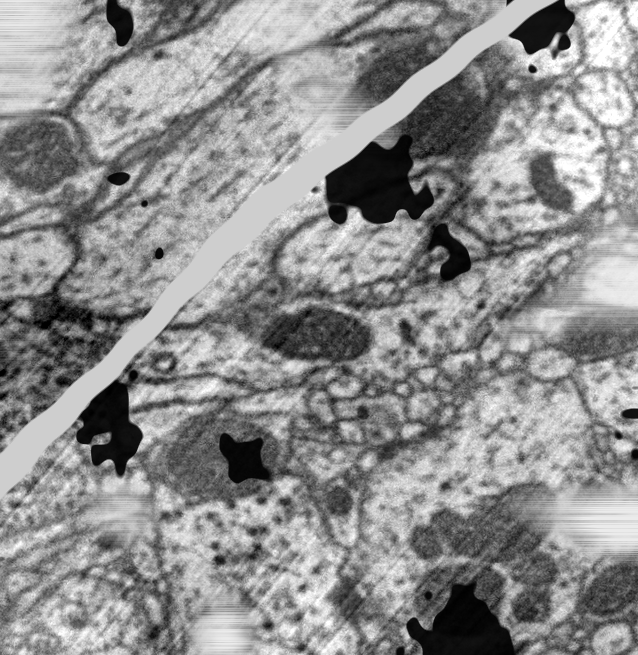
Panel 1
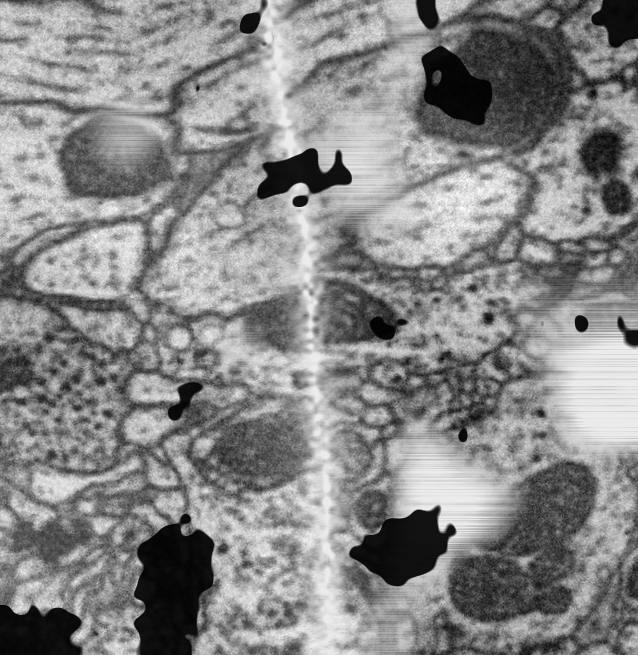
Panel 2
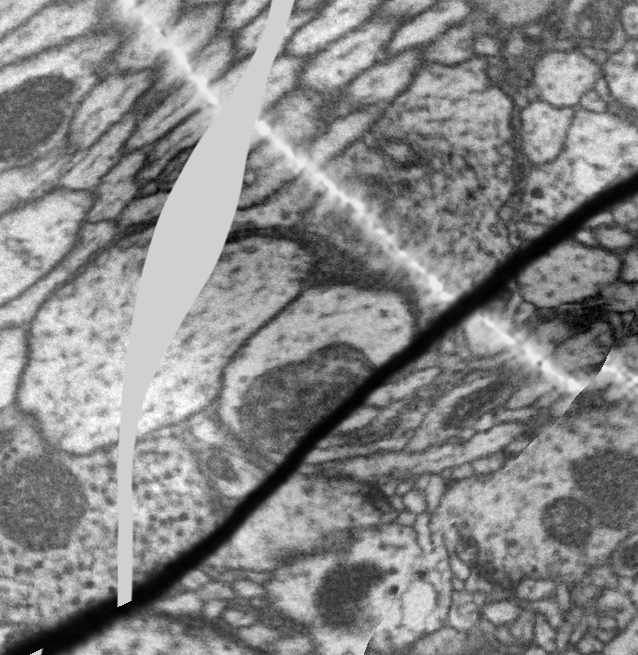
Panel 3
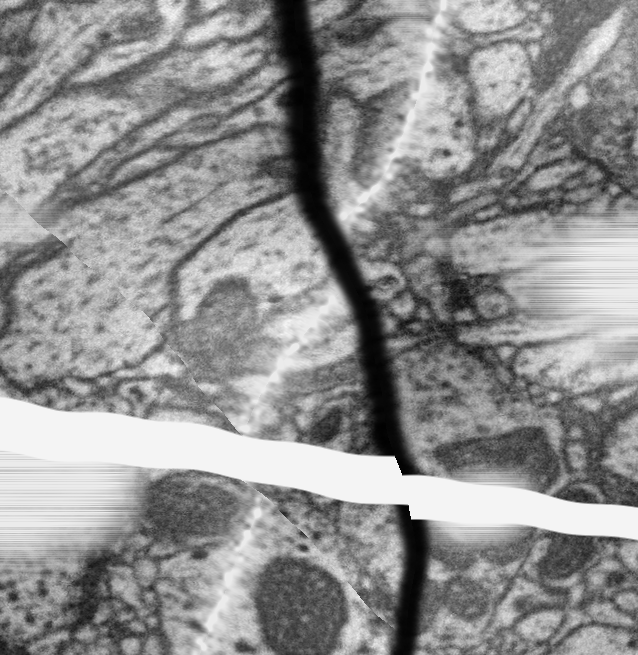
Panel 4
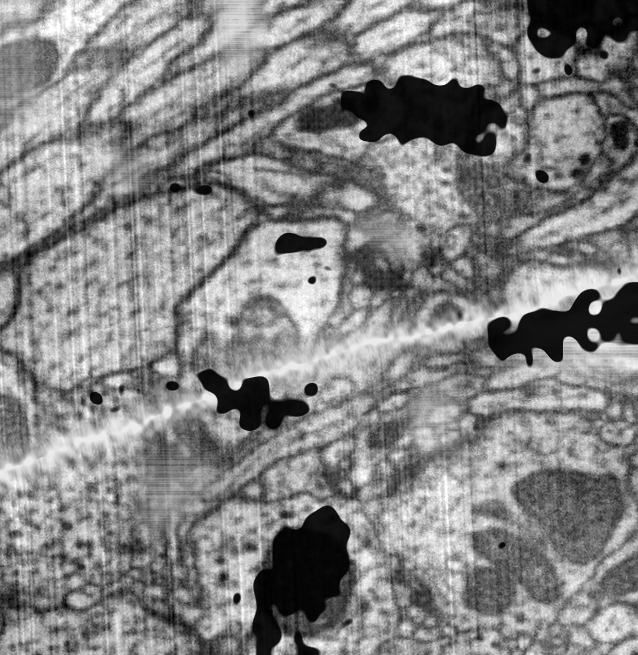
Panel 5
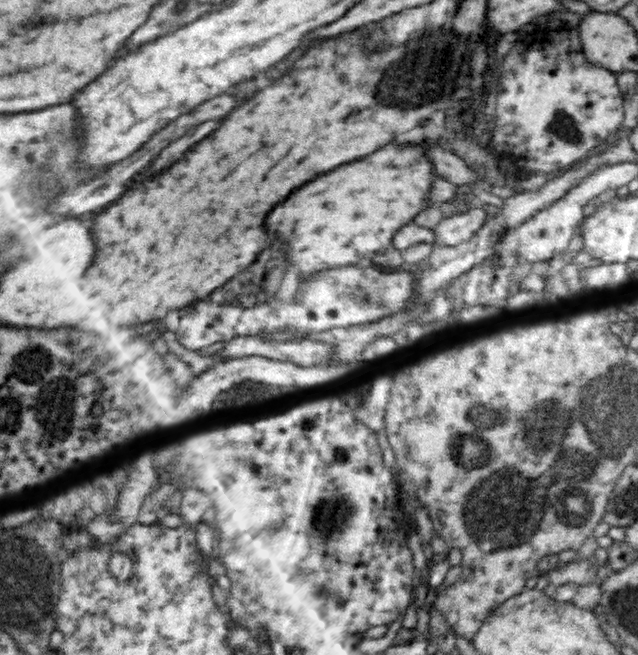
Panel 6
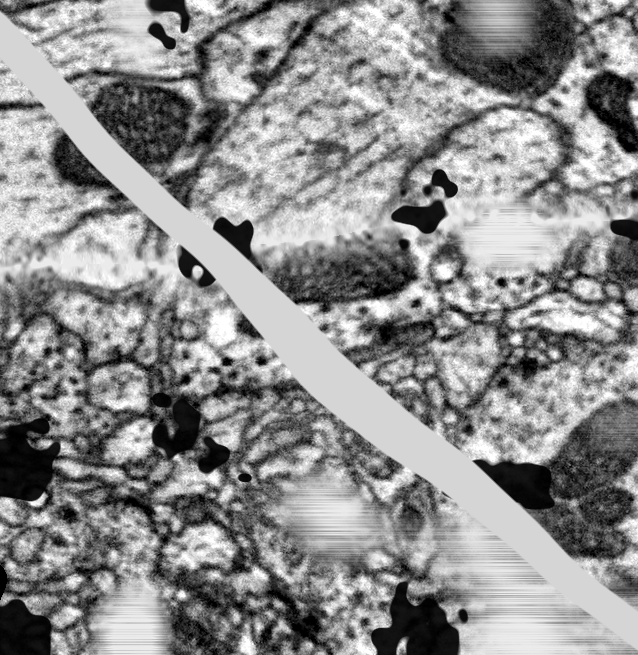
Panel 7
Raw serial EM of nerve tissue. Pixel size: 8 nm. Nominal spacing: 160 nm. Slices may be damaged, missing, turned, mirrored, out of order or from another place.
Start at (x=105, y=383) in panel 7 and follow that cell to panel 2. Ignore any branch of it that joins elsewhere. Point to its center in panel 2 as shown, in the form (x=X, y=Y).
(x=149, y=389)

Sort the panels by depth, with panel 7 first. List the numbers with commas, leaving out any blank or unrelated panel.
7, 2, 1, 6, 4, 5, 3

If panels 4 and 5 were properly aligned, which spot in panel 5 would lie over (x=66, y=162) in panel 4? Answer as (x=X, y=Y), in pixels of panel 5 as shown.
(x=122, y=171)

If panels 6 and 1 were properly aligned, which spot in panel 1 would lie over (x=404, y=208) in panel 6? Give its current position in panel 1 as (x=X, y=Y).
(x=375, y=249)

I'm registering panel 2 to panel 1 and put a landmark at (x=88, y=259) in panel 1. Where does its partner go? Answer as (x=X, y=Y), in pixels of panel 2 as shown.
(x=142, y=259)

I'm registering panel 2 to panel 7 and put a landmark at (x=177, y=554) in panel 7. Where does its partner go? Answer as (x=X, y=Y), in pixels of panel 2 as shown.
(x=135, y=571)

